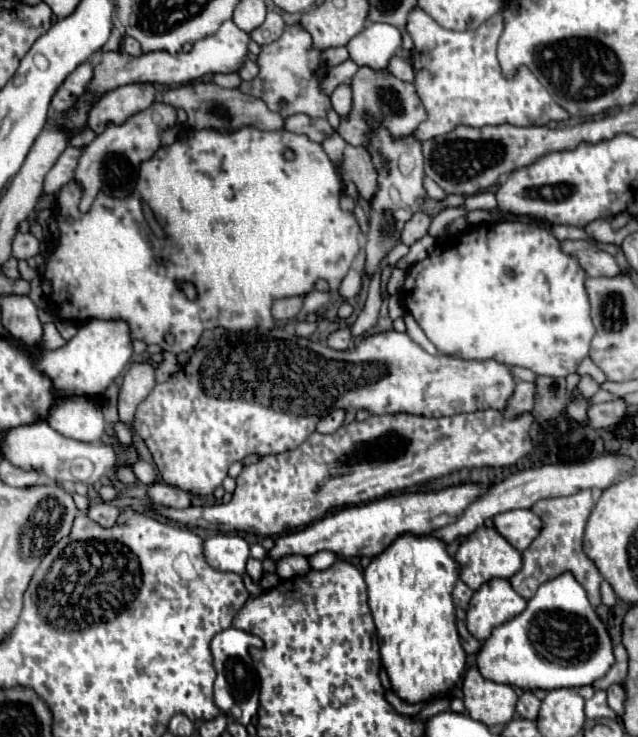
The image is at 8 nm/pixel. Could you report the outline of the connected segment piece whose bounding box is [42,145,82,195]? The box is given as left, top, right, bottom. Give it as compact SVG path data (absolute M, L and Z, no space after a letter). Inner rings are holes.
M70 145L66 147L66 151L60 155L56 165L48 171L48 175L44 179L44 191L42 191L44 195L56 195L68 181L72 181L80 153L82 153L82 149L76 149Z

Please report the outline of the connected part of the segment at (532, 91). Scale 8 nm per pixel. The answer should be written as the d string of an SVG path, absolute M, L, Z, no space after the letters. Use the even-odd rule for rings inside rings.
M414 9L408 15L406 29L414 41L414 85L428 113L428 119L414 131L418 141L450 133L458 125L484 127L510 123L516 127L526 127L546 125L548 121L562 121L570 117L558 103L554 103L530 69L520 67L516 77L506 77L502 73L496 59L496 43L504 31L502 13L492 15L474 31L450 31L440 27L426 11Z

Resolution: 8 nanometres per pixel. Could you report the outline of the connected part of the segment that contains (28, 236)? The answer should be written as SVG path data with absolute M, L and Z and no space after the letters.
M18 233L12 243L12 257L16 259L30 259L38 255L40 241L32 233Z

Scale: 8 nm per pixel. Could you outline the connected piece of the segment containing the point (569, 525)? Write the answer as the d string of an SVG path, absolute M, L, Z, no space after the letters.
M590 489L578 491L576 495L570 495L570 497L542 499L532 505L532 511L542 519L544 527L538 539L534 539L534 543L522 553L522 569L510 577L510 585L514 587L514 591L518 591L518 595L522 595L524 599L532 599L542 583L570 571L574 579L578 579L578 583L582 583L582 587L586 589L586 595L592 607L600 605L600 579L602 577L598 569L594 567L594 563L582 551L582 535L584 535L584 527L592 509L594 509L594 501L592 501Z

